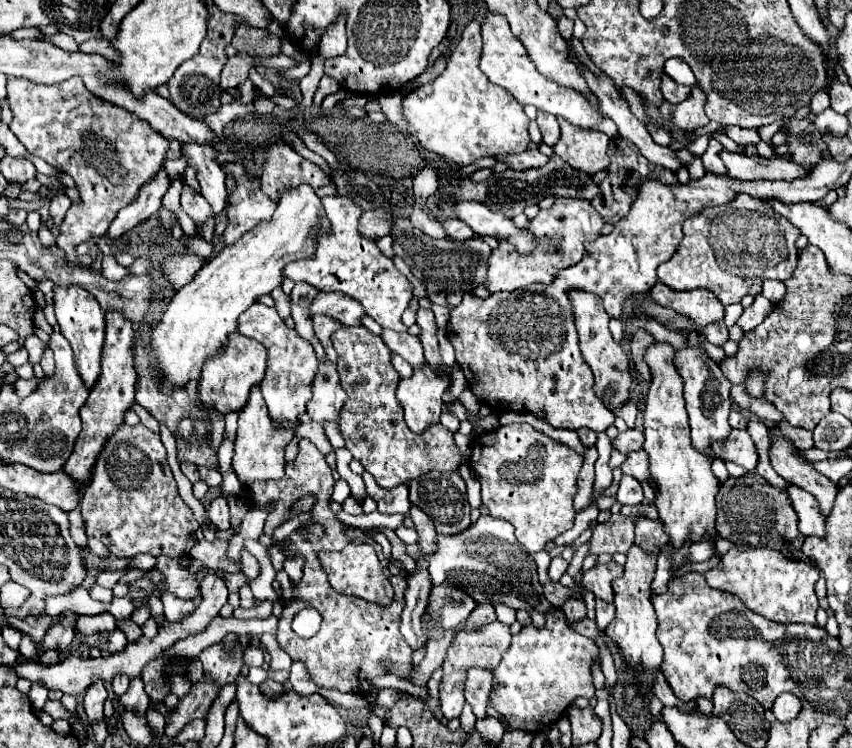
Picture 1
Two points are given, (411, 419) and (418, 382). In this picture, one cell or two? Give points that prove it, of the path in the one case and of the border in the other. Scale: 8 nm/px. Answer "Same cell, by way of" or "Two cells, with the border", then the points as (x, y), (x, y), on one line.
Same cell, by way of (408, 411)

